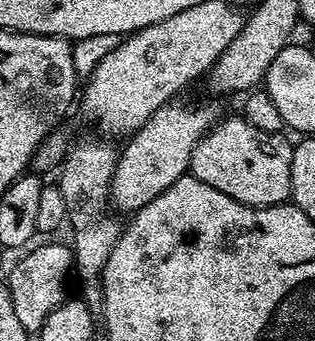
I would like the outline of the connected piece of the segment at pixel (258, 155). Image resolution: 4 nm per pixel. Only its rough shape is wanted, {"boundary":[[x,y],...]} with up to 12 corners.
{"boundary":[[241,115],[192,150],[189,175],[253,208],[290,200],[291,141]]}

